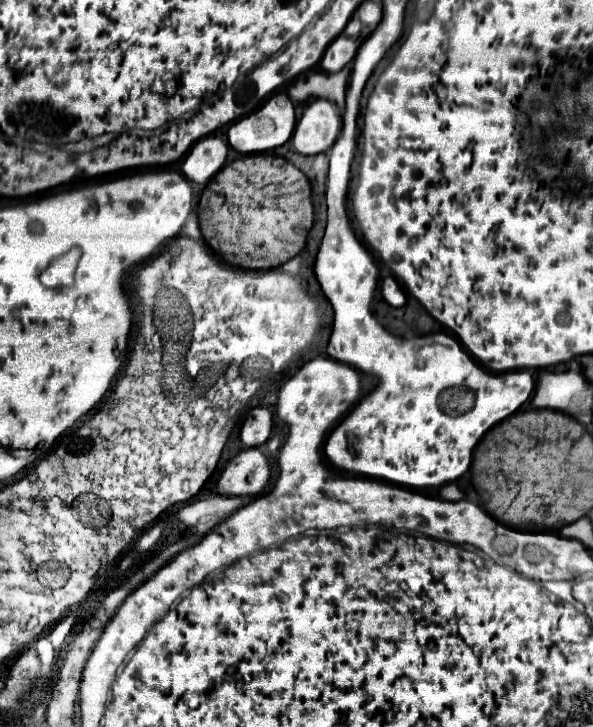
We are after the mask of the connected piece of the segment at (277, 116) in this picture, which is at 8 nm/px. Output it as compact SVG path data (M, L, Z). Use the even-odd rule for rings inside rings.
M285 92L273 94L263 108L259 108L257 112L253 112L251 116L245 116L241 120L237 120L231 128L229 128L229 144L241 152L241 154L255 154L255 152L267 152L273 148L283 146L295 128L295 108L293 102L289 100L289 96Z

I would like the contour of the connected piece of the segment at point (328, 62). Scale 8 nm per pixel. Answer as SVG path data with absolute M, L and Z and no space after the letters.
M343 32L325 50L325 54L321 58L321 68L327 70L327 72L339 72L339 70L343 70L355 58L355 54L359 50L359 44L361 44L359 38L351 38L351 36L347 36Z

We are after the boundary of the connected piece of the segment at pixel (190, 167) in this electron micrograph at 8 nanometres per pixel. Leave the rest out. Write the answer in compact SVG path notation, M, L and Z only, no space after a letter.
M217 136L201 138L183 160L183 174L195 184L207 184L227 160L227 144Z

